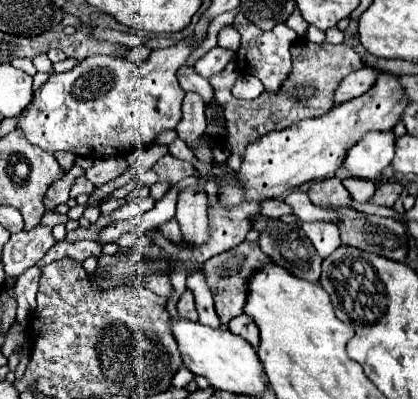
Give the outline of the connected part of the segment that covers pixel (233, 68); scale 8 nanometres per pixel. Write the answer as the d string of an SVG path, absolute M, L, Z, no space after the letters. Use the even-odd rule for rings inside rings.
M298 39L292 45L292 73L280 85L280 91L262 93L252 101L240 101L240 99L234 99L231 93L239 70L236 63L229 63L220 75L212 77L210 85L214 87L214 97L220 101L220 105L224 105L224 115L228 121L226 131L228 131L230 151L236 153L238 157L244 157L246 147L258 141L260 137L264 137L266 133L272 133L280 127L288 127L302 119L314 119L314 117L326 115L336 105L334 93L340 81L360 67L362 67L362 59L352 47L328 45L328 43L318 45L306 39Z

